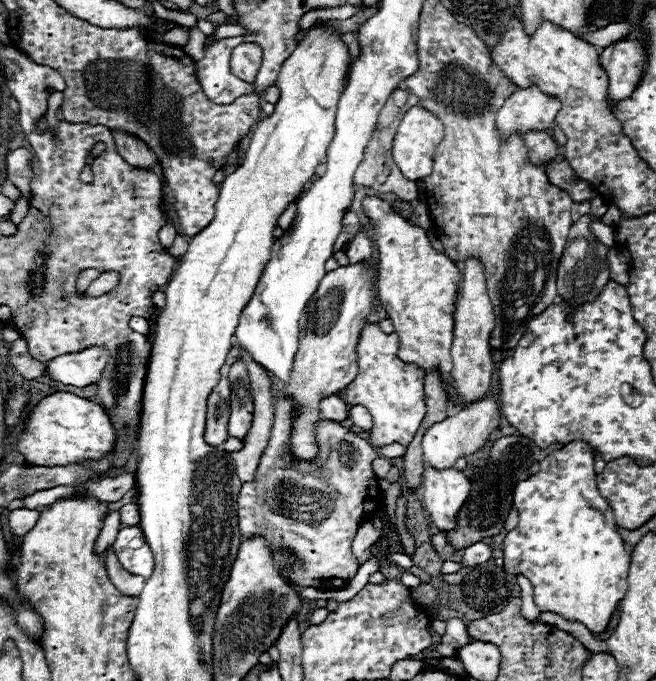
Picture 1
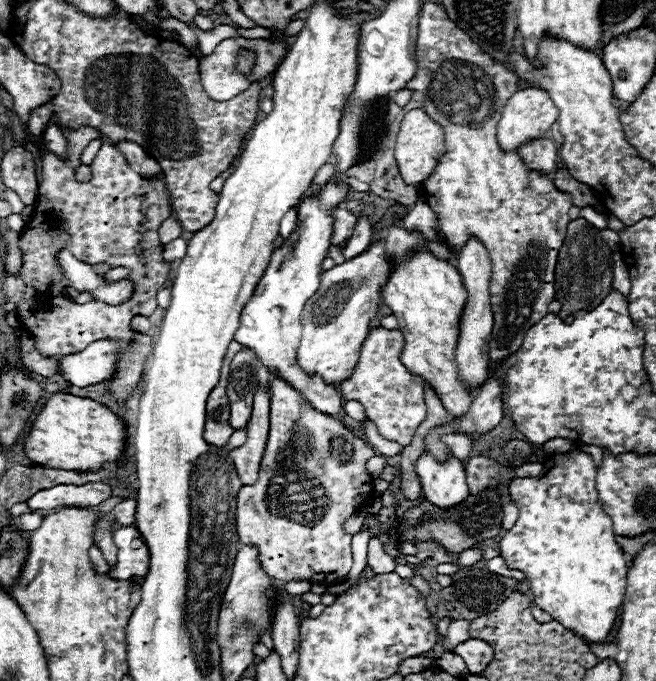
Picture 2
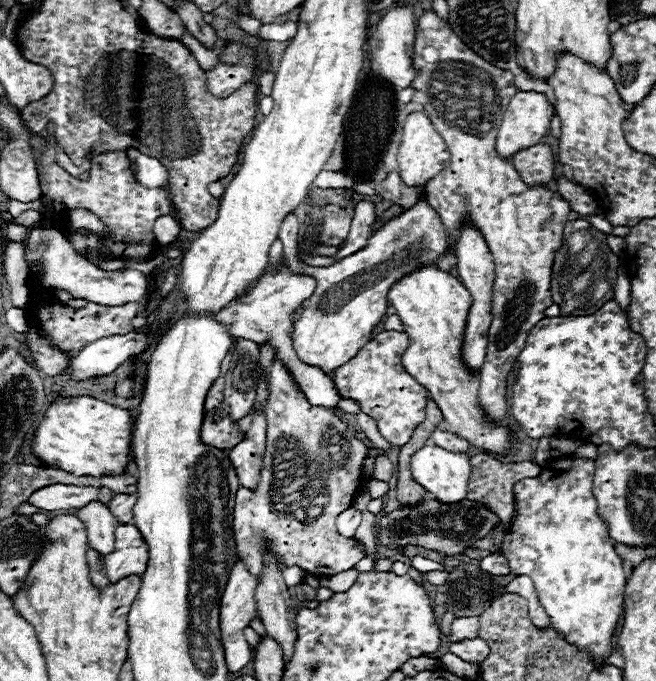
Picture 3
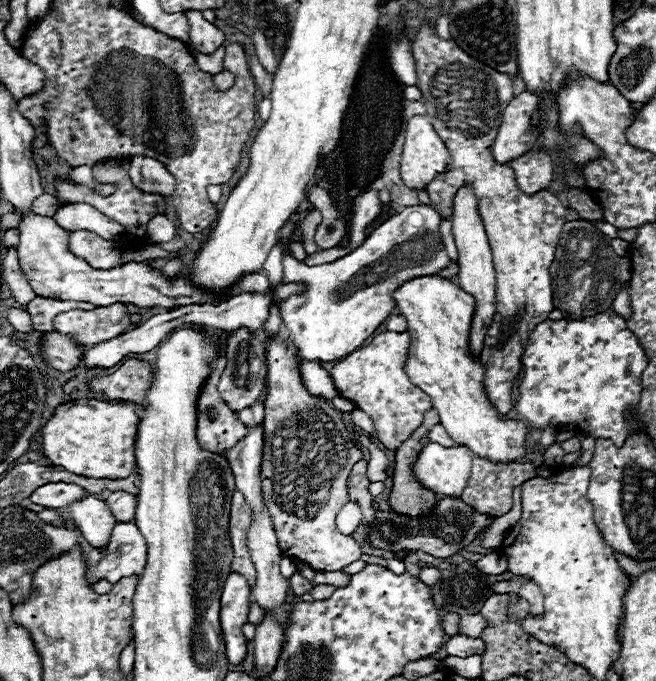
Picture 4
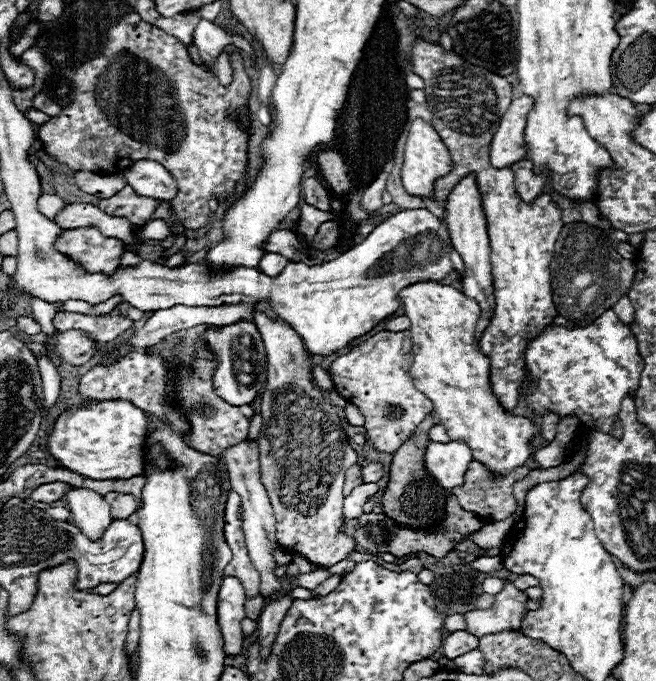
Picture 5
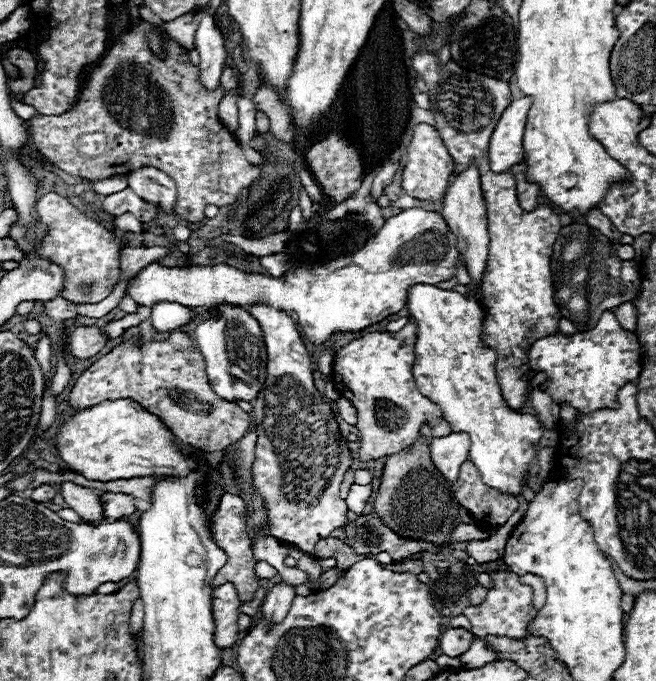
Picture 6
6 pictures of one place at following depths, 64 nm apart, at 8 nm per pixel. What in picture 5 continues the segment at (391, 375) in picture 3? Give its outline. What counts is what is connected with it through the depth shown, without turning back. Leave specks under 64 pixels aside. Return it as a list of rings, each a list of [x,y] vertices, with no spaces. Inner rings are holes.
[[[410,330],[404,332],[378,332],[372,338],[352,346],[340,354],[330,366],[330,378],[340,396],[356,404],[364,414],[366,436],[378,452],[396,452],[416,430],[416,426],[430,414],[432,402],[414,388],[408,368],[412,364]]]

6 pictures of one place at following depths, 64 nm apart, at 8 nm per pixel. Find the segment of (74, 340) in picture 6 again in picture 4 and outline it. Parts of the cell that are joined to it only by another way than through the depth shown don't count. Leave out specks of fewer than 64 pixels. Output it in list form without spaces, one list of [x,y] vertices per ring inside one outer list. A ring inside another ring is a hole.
[[[46,332],[40,344],[40,356],[44,362],[58,372],[68,372],[80,364],[84,348],[76,346],[68,336],[58,332]]]

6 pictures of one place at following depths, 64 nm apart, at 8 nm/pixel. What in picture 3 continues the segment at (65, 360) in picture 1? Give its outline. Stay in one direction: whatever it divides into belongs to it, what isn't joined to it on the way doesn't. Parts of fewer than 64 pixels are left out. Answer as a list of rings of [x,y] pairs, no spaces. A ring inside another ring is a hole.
[[[124,334],[108,336],[88,344],[78,354],[70,356],[70,368],[74,380],[88,380],[112,374],[128,356],[142,352],[152,342],[144,334]]]

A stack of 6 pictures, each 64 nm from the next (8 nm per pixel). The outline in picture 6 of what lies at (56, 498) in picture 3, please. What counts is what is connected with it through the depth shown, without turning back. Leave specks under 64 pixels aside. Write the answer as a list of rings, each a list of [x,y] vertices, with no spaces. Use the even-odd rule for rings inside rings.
[[[42,484],[42,486],[38,486],[38,488],[34,488],[34,490],[32,490],[30,498],[32,498],[32,500],[38,500],[38,502],[50,502],[50,500],[52,500],[56,494],[58,494],[56,486]]]

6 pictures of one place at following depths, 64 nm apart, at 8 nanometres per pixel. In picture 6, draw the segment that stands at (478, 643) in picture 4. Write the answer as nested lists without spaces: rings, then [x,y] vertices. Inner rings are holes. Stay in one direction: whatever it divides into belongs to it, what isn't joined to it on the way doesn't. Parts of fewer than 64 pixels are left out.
[[[448,628],[440,636],[440,650],[442,650],[442,654],[456,658],[462,652],[466,652],[466,648],[470,648],[472,642],[474,642],[472,632],[464,630],[464,628]]]

